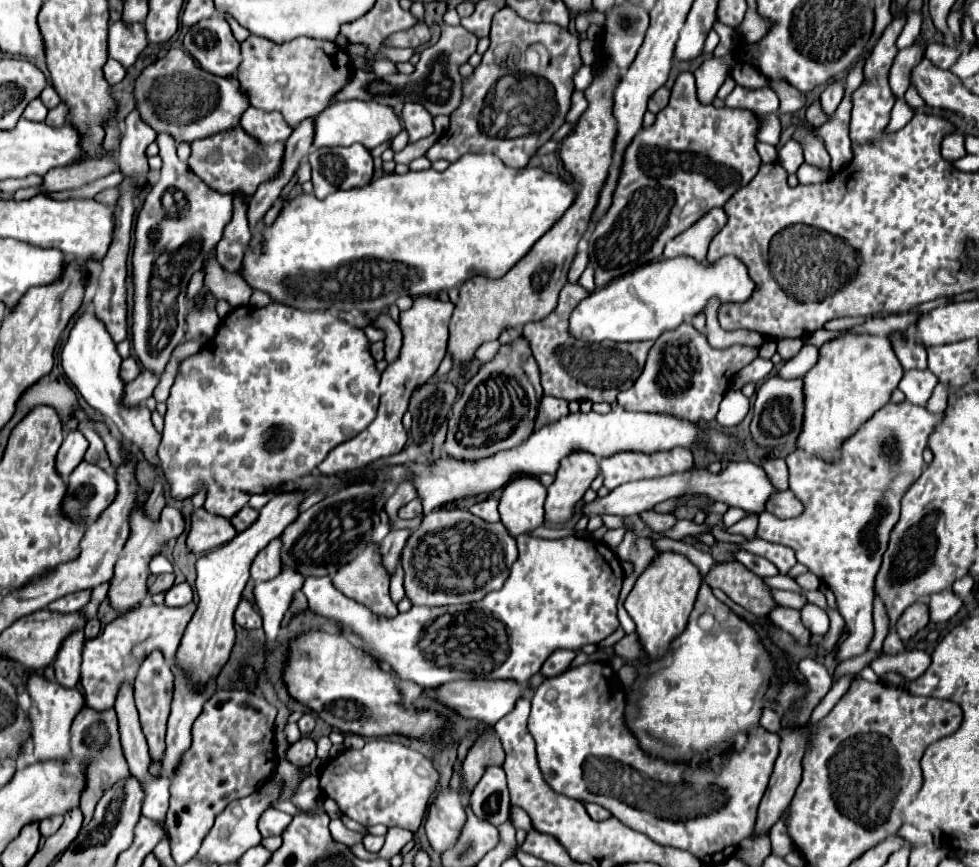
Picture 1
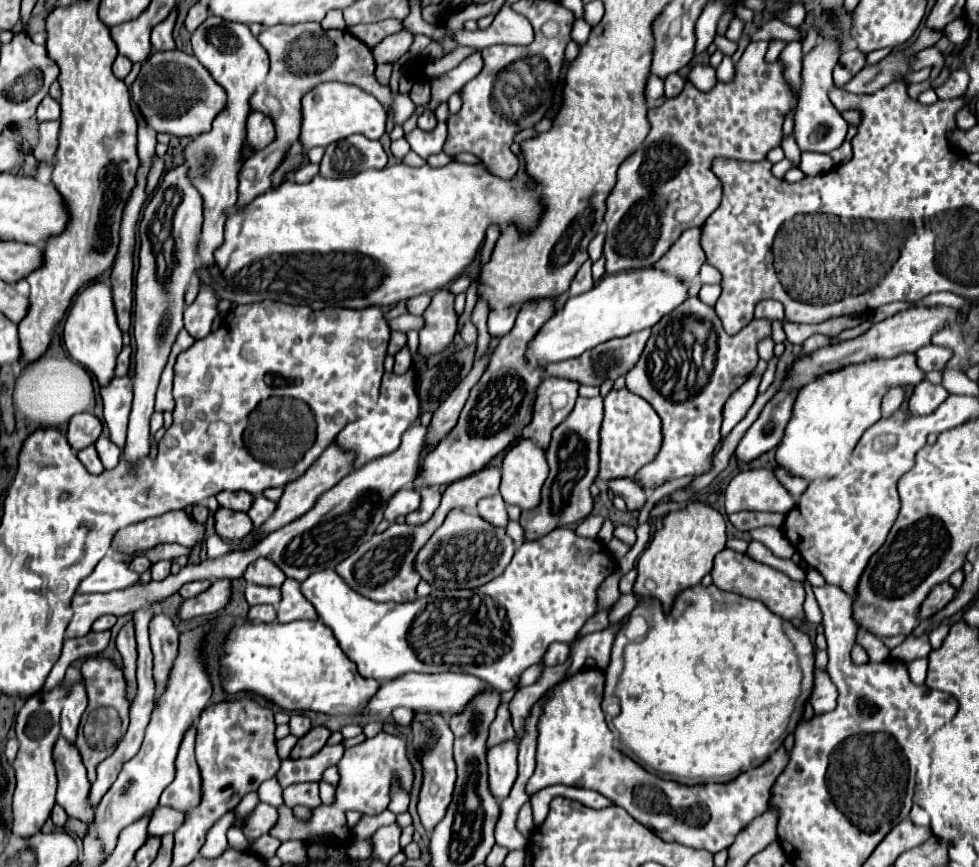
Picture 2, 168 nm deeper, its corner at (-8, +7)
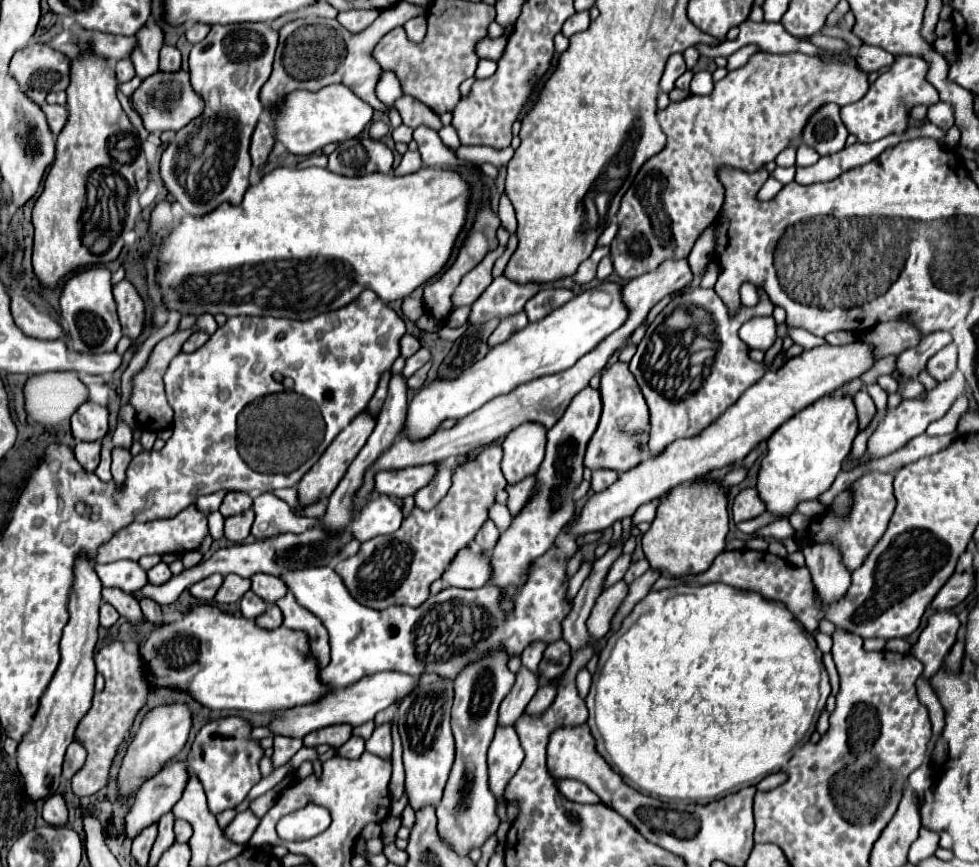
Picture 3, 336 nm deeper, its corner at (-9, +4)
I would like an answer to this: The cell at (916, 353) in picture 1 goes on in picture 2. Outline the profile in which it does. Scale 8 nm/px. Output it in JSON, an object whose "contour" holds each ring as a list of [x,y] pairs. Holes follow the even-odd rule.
{"contour":[[[928,345],[924,349],[918,349],[916,357],[918,357],[918,367],[924,373],[928,373],[928,371],[934,371],[934,369],[944,369],[948,359],[952,357],[952,353],[950,353],[950,349]]]}

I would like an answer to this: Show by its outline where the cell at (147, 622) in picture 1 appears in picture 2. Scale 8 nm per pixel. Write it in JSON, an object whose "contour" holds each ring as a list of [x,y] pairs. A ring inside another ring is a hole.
{"contour":[[[228,579],[214,581],[204,593],[182,601],[176,617],[180,621],[190,621],[200,615],[212,615],[228,603],[228,597],[230,597],[230,581]]]}

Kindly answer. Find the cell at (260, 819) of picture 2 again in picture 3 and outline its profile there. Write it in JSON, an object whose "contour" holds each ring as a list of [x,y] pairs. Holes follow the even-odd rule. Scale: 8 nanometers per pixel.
{"contour":[[[245,810],[245,812],[239,812],[233,818],[233,822],[227,824],[227,828],[223,828],[223,834],[235,844],[247,844],[253,828],[257,828],[257,824],[259,824],[259,818],[255,818],[253,812]]]}

